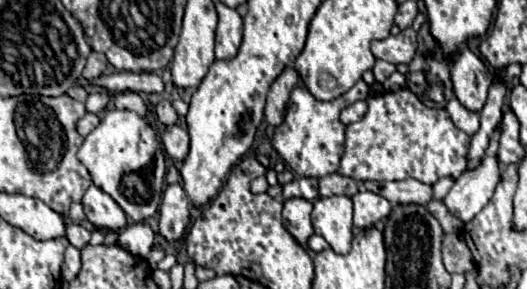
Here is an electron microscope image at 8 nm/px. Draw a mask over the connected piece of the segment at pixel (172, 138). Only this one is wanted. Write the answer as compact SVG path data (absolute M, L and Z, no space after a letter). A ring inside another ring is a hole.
M170 125L170 127L164 129L164 133L162 133L160 139L162 139L166 155L172 157L174 161L182 161L188 155L190 137L188 137L186 129L182 129L178 125Z

